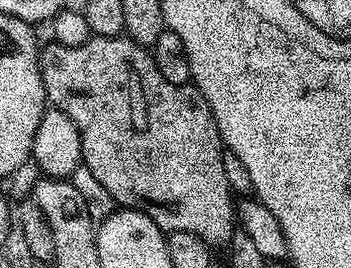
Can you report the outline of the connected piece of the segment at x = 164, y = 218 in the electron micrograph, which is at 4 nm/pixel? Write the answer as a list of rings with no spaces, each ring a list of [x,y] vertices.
[[[123,34],[113,37],[92,35],[91,39],[85,42],[85,46],[77,46],[76,48],[70,48],[56,42],[49,44],[48,48],[46,45],[41,52],[43,85],[47,91],[48,105],[61,110],[65,114],[69,114],[69,118],[73,118],[81,138],[82,165],[88,167],[93,172],[94,177],[101,182],[101,185],[105,186],[106,190],[109,190],[114,203],[143,212],[165,234],[169,232],[197,234],[197,238],[201,238],[215,250],[219,250],[219,247],[222,249],[224,246],[229,245],[231,241],[234,241],[237,236],[237,221],[233,195],[231,196],[231,184],[227,181],[227,168],[223,165],[225,147],[222,138],[219,136],[210,107],[195,85],[192,83],[174,84],[173,82],[165,82],[165,78],[161,78],[161,70],[157,70],[155,60],[151,56],[150,51],[146,47],[135,44],[134,41],[128,39]]]

